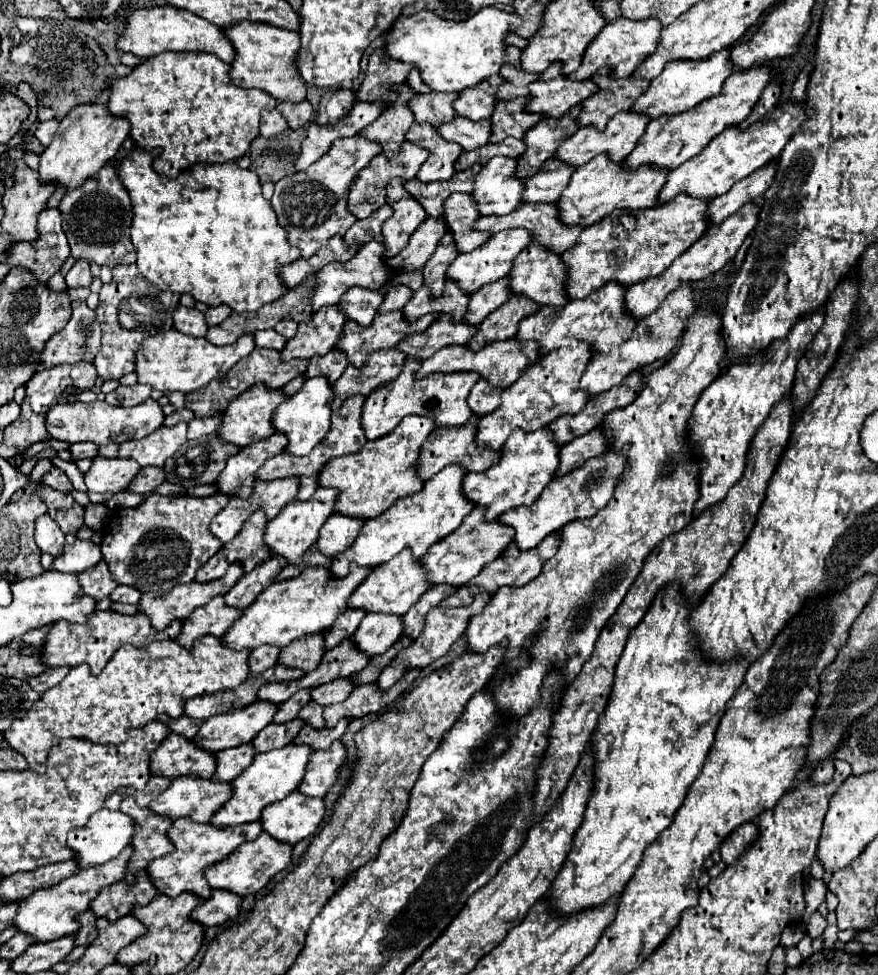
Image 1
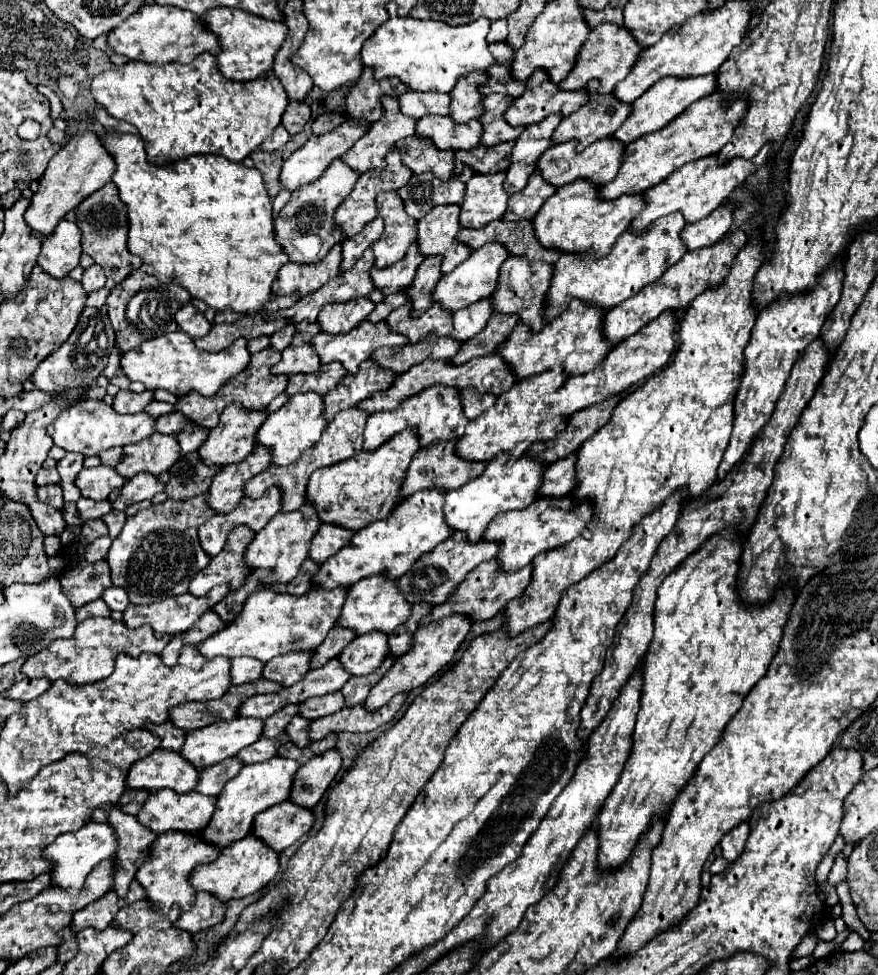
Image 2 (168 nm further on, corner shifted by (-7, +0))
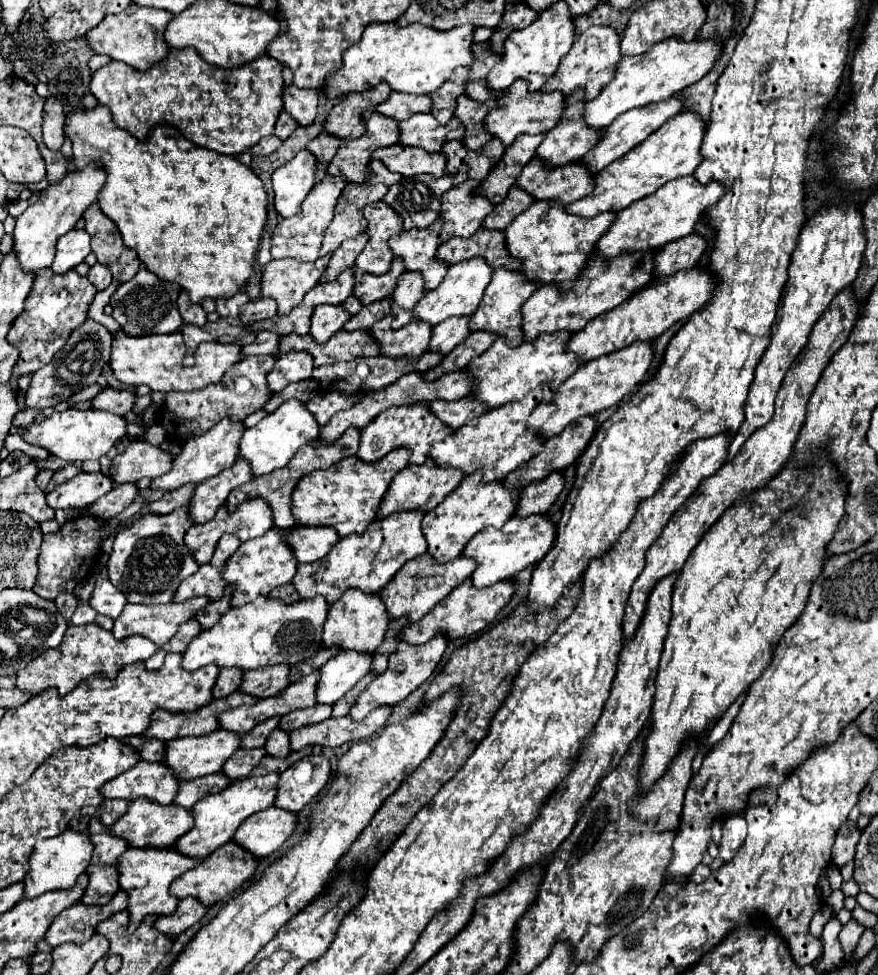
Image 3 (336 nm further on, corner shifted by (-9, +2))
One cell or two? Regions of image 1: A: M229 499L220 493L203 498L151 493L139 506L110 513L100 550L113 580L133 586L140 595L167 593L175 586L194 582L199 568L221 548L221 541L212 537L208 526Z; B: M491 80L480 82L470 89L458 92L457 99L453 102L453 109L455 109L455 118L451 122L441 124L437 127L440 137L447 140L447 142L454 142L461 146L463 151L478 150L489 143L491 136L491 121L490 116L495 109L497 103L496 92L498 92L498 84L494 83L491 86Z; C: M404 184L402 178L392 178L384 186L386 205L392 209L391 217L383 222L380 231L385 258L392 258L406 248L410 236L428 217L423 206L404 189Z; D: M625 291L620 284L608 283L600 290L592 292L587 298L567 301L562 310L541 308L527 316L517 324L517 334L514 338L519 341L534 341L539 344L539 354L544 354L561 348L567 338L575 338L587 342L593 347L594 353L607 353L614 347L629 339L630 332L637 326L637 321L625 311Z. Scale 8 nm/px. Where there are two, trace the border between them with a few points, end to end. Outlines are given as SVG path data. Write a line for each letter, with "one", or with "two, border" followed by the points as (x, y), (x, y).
A: one
B: two, border (456, 115), (462, 115), (475, 121), (485, 118), (489, 119)
C: one
D: one

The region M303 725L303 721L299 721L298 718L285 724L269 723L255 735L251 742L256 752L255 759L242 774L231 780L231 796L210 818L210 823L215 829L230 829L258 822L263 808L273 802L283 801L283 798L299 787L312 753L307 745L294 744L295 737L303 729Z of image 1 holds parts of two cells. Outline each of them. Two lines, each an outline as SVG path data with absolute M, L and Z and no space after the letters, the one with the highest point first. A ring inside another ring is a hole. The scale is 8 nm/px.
M298 718L285 724L269 723L253 738L251 745L256 754L267 753L269 750L284 748L287 744L294 743L295 737L303 729L303 721Z
M287 744L284 748L269 750L267 753L256 754L255 759L242 774L231 780L231 796L219 810L210 818L215 829L230 829L234 826L258 822L263 808L273 802L283 801L287 795L294 792L303 781L309 756L312 751L307 745Z

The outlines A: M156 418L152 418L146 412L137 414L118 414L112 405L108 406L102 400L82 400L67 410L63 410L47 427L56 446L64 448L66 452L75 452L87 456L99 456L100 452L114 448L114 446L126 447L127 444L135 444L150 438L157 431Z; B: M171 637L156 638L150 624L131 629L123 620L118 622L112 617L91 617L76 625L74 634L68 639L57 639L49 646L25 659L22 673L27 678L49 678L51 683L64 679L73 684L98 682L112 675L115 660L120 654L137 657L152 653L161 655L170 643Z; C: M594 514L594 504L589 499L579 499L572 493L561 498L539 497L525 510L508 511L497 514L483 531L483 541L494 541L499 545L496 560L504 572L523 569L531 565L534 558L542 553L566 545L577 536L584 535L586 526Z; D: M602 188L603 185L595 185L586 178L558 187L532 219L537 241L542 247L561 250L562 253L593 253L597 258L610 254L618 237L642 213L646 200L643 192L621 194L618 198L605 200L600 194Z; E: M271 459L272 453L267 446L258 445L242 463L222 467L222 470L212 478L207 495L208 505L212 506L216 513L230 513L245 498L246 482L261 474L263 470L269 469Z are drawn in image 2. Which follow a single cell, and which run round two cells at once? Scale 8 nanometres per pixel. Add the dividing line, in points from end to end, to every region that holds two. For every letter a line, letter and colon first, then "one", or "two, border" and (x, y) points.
A: one
B: one
C: one
D: one
E: one

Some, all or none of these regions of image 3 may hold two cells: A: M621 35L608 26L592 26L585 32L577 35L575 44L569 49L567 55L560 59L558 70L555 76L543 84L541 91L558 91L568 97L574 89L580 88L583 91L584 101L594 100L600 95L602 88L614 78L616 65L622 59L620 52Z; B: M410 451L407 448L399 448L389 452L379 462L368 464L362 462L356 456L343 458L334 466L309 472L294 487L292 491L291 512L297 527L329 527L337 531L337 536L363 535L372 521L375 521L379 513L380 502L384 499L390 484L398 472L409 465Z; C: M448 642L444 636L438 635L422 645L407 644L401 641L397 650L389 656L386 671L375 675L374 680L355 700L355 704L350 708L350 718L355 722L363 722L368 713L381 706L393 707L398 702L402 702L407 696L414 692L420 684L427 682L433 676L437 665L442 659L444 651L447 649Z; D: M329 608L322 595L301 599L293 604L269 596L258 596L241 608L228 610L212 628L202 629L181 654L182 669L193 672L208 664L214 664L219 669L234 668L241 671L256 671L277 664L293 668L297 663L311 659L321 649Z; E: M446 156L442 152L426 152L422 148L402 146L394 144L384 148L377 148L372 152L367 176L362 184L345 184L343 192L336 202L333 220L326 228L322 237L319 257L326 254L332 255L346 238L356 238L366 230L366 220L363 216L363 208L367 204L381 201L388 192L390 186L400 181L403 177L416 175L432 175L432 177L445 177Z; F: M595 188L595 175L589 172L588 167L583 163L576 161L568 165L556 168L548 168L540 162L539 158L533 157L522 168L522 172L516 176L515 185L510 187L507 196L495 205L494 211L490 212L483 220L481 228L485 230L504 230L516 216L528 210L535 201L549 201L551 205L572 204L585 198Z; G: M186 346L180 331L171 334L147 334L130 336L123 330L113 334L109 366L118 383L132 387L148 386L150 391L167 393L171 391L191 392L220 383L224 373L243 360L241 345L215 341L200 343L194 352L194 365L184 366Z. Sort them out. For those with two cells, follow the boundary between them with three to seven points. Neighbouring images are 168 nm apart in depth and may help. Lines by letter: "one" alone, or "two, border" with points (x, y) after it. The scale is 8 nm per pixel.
A: one
B: one
C: one
D: one
E: two, border (371, 160), (378, 159), (392, 172), (397, 172), (402, 177)
F: two, border (515, 185), (526, 191), (535, 200)
G: one

